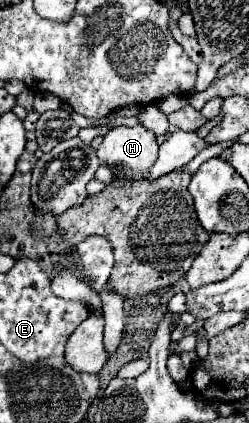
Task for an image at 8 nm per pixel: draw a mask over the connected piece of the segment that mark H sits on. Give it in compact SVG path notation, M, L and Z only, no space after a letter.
M117 126L117 128L111 128L99 150L97 150L97 156L99 156L99 170L95 174L97 180L101 180L103 184L111 184L115 180L141 180L143 174L153 166L153 162L157 160L157 138L151 130L147 130L145 126L135 126L135 128L127 128L127 126Z

